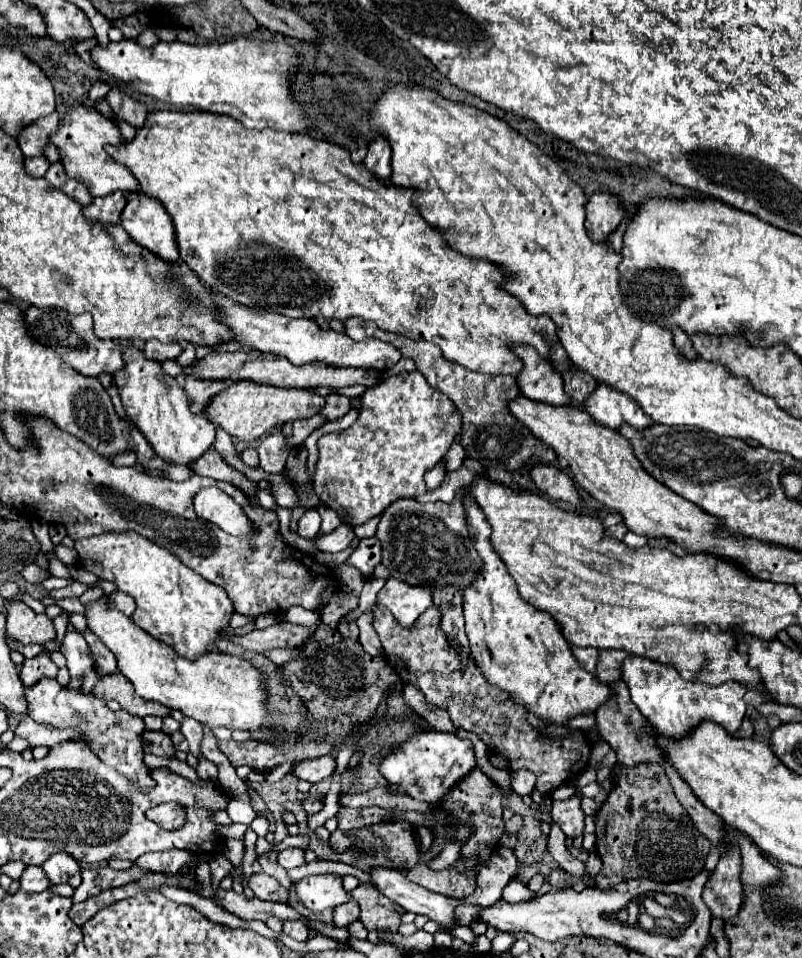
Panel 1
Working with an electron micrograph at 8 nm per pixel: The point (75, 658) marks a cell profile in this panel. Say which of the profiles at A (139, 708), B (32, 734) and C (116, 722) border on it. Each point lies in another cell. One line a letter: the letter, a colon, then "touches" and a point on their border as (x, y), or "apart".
A: touches (97, 684)
B: apart
C: touches (84, 693)

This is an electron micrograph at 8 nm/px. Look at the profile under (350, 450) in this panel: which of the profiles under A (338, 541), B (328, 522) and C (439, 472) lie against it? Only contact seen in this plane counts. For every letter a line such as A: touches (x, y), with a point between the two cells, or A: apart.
A: touches (346, 524)
B: touches (331, 509)
C: touches (427, 472)

